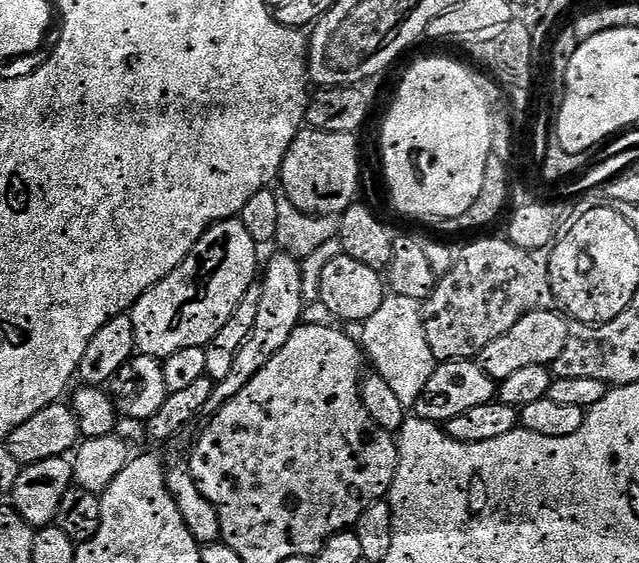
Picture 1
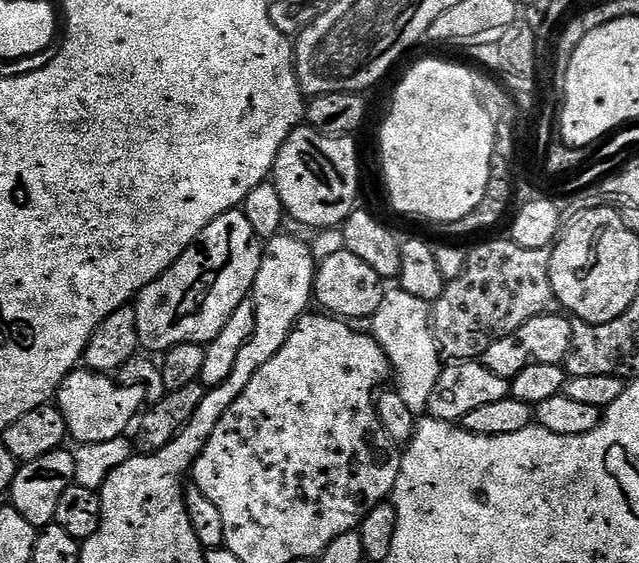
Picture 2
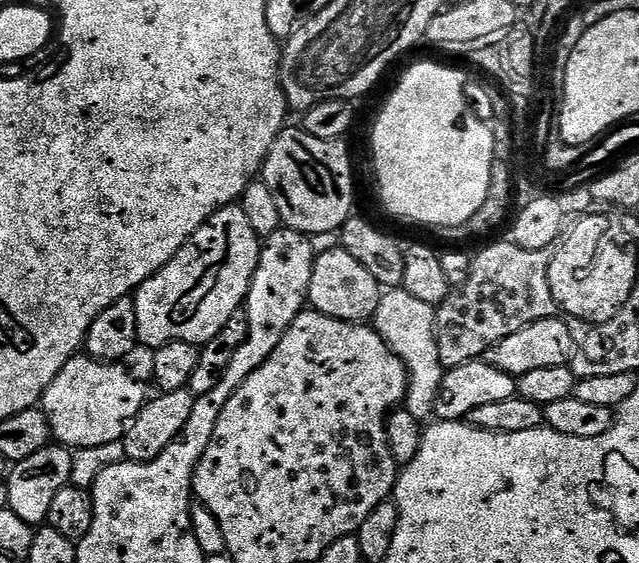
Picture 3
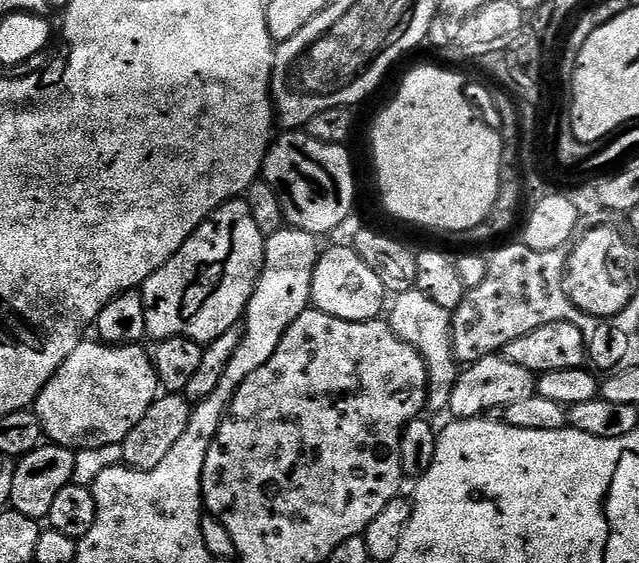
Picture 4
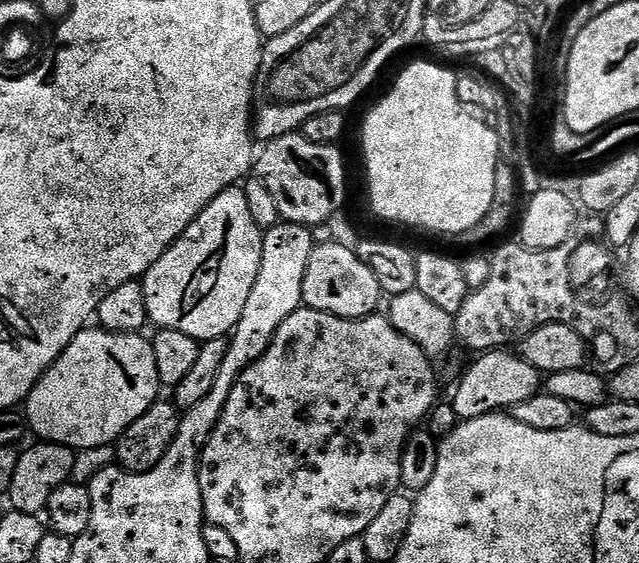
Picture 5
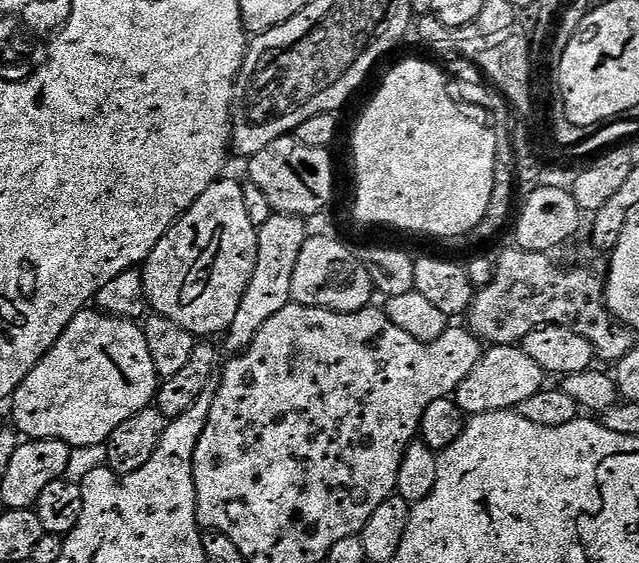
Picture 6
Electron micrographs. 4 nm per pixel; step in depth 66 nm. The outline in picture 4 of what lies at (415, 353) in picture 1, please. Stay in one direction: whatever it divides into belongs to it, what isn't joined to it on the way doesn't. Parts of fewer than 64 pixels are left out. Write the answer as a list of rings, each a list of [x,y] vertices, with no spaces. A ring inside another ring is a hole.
[[[412,288],[409,292],[397,292],[391,297],[386,322],[394,330],[394,334],[402,338],[402,342],[414,346],[414,350],[418,350],[418,354],[424,360],[428,376],[427,409],[430,412],[447,411],[450,394],[453,393],[460,373],[458,362],[452,353],[452,318],[449,312],[442,306],[430,302],[426,294]]]

